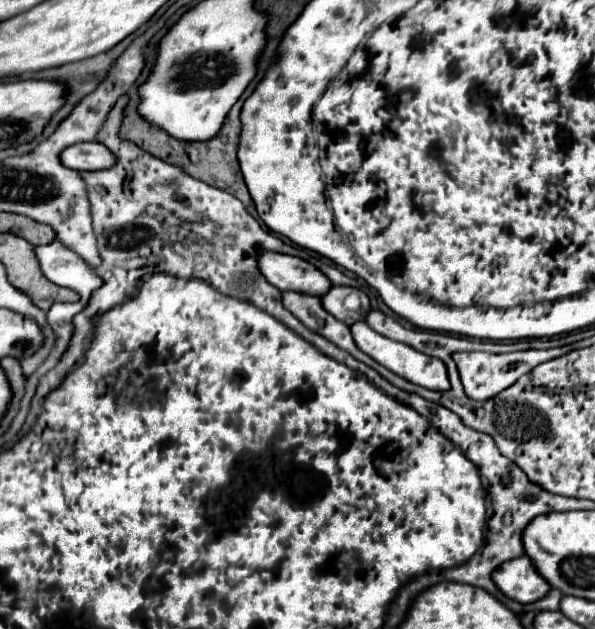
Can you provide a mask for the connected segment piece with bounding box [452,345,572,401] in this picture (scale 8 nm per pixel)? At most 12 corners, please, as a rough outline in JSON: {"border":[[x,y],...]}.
{"border":[[572,347],[454,353],[464,393],[488,401]]}

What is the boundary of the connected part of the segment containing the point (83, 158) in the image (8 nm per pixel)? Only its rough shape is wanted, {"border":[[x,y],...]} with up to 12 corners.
{"border":[[98,141],[72,145],[60,159],[76,171],[108,169],[116,155]]}

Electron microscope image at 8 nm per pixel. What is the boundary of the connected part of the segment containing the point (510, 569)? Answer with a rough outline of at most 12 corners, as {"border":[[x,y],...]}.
{"border":[[526,555],[500,565],[492,579],[504,595],[534,603],[552,589]]}

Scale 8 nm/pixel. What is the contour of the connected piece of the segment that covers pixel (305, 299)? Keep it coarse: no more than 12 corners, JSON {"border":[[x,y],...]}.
{"border":[[286,291],[284,307],[310,329],[310,295]]}

